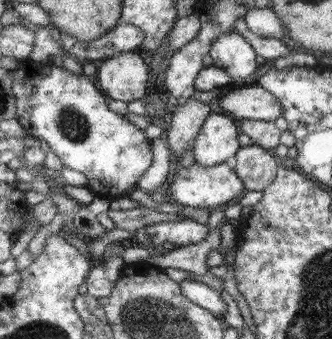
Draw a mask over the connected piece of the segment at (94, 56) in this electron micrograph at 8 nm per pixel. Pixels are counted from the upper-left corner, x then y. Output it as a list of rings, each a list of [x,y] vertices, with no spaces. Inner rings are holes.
[[[124,23],[118,24],[108,33],[90,42],[80,41],[78,36],[66,32],[61,32],[60,35],[65,50],[83,62],[104,61],[124,51],[138,51],[147,36],[146,32],[137,25]]]

